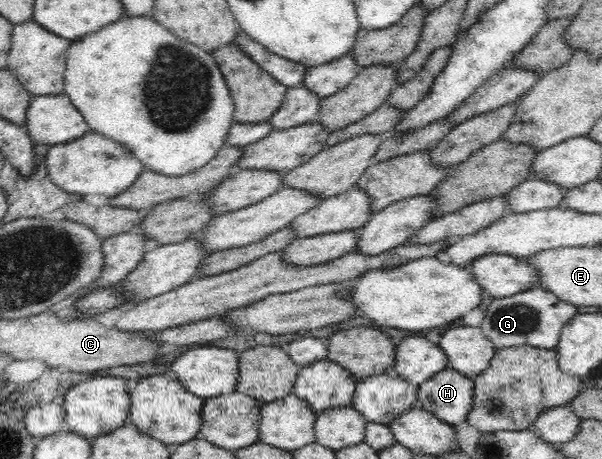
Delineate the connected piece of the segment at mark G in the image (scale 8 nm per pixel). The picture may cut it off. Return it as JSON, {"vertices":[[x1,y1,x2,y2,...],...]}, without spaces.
{"vertices":[[538,286,524,293,494,298,487,306,481,329,484,336,487,336,497,349,518,345,555,349,562,327,566,326,576,314,578,314,576,305,564,302,552,292]]}

